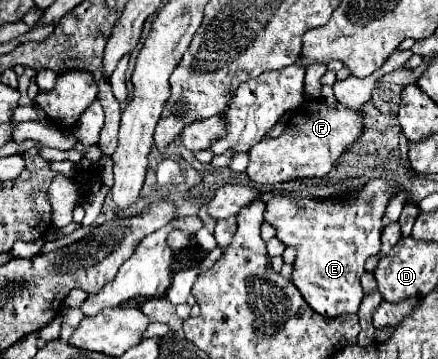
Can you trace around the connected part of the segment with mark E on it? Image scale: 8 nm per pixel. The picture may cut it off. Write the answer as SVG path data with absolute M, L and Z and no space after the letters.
M387 173L383 179L373 179L361 191L347 199L301 199L293 201L287 195L273 195L267 203L265 221L277 225L277 237L285 245L297 247L295 287L301 291L307 305L323 317L339 317L357 313L363 299L361 275L365 261L381 247L381 217L397 183Z

